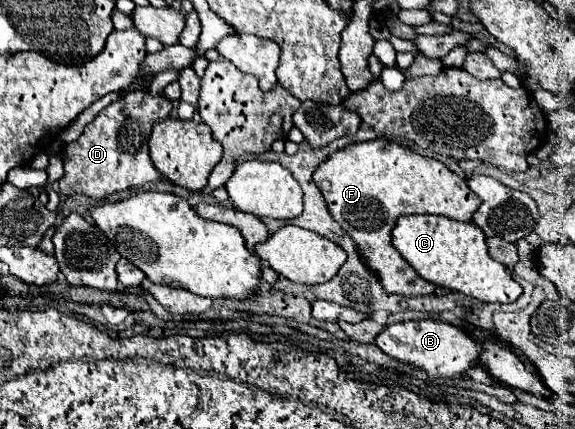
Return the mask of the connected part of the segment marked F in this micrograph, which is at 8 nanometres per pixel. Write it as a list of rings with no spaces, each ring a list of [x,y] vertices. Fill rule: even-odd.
[[[376,138],[370,142],[356,142],[356,144],[346,146],[344,150],[338,150],[326,162],[322,162],[322,166],[314,172],[314,184],[320,188],[330,214],[352,236],[358,252],[366,260],[368,268],[380,278],[382,286],[390,294],[402,294],[402,296],[428,296],[434,292],[436,286],[420,278],[410,268],[410,264],[398,254],[398,250],[392,246],[390,234],[392,234],[396,220],[402,214],[440,214],[440,216],[448,216],[452,220],[464,222],[464,220],[470,220],[474,210],[478,208],[478,196],[474,196],[466,180],[462,180],[442,162],[434,158],[424,158],[412,152],[410,148],[404,148],[396,142],[388,142],[384,138]]]

